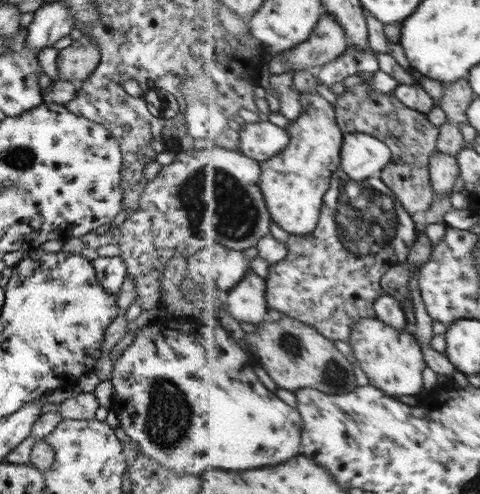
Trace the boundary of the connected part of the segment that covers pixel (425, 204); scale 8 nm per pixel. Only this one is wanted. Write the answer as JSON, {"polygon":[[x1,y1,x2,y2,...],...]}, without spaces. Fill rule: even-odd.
{"polygon":[[368,84,357,85,346,89,338,96,336,103,339,123,344,132,368,133,383,140,393,150,393,162,384,171,384,179,394,189,411,214,424,212,432,208,437,194,433,187,431,162,439,152,438,141,441,138,441,127,432,124,430,116,420,110,410,108,398,98,396,92,379,93,372,91]]}

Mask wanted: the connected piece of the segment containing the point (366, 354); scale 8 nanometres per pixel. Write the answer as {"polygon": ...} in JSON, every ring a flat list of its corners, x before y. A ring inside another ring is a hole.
{"polygon":[[376,317,363,318,350,340,352,352,359,366,367,373,370,384,390,396,416,396,425,387,425,374,429,369,425,350,410,332,404,332]]}

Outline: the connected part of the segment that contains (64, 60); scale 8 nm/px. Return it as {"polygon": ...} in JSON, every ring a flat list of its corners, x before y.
{"polygon":[[84,35,71,45,58,50,56,67,59,80,84,81,100,63,101,54,98,45]]}

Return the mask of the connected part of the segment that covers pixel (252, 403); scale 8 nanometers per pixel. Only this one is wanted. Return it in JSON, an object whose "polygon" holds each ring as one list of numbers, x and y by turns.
{"polygon":[[194,324,194,338,202,338,204,346,192,342,192,334,188,336,174,336,170,334,168,328,160,328,160,326,148,326,142,330,137,330,132,344,120,354,118,360,113,362,112,368,112,388,114,388,112,410,119,418,119,427,124,430,126,436,130,436,131,440,137,444,139,450,146,456,158,461,162,467,172,469,177,473,188,473,189,475,200,474,204,470,218,470,218,468,226,468,226,470,252,470,252,468,264,468,264,466,272,466,272,464,282,464,288,462,290,458,300,454,300,446,302,444,303,431,305,430,305,418,300,410,286,404,276,390,269,390,266,384,260,381,258,371,261,370,259,356,246,345,241,334,233,325,229,328,208,328,208,326,198,326]]}

